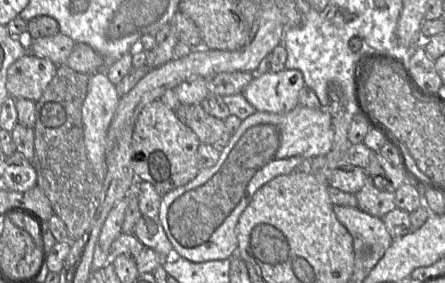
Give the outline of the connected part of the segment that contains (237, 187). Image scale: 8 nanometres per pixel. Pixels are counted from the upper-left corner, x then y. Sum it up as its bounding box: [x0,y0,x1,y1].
[158,105,334,262]

